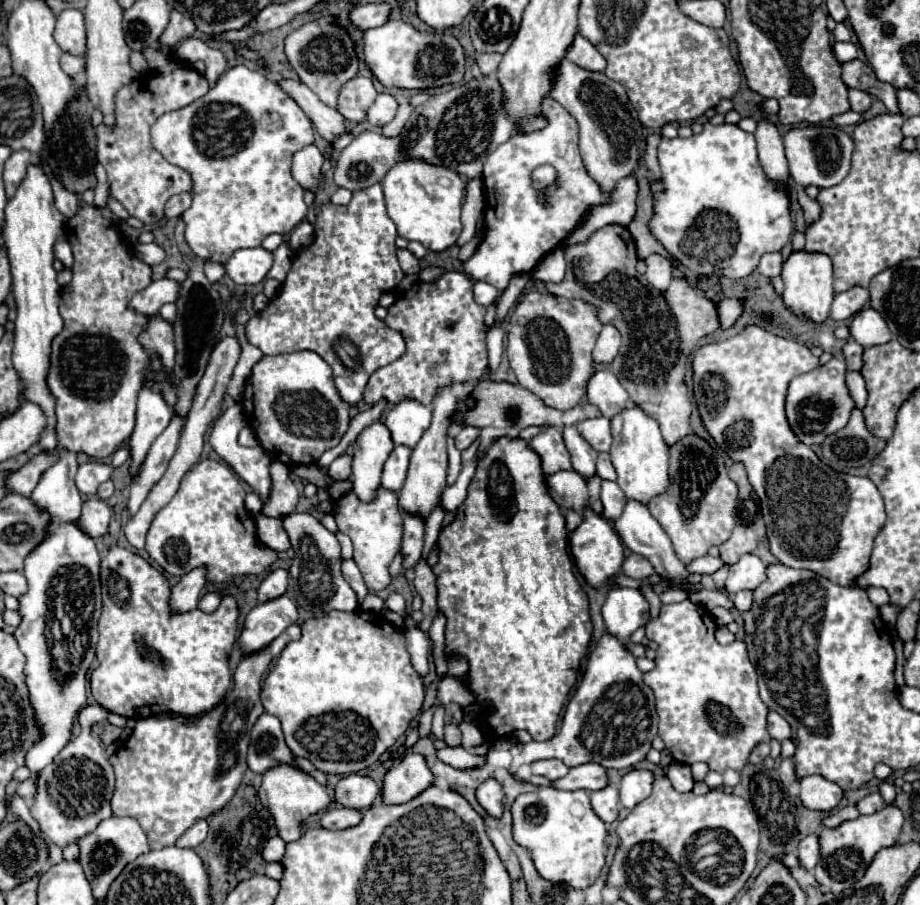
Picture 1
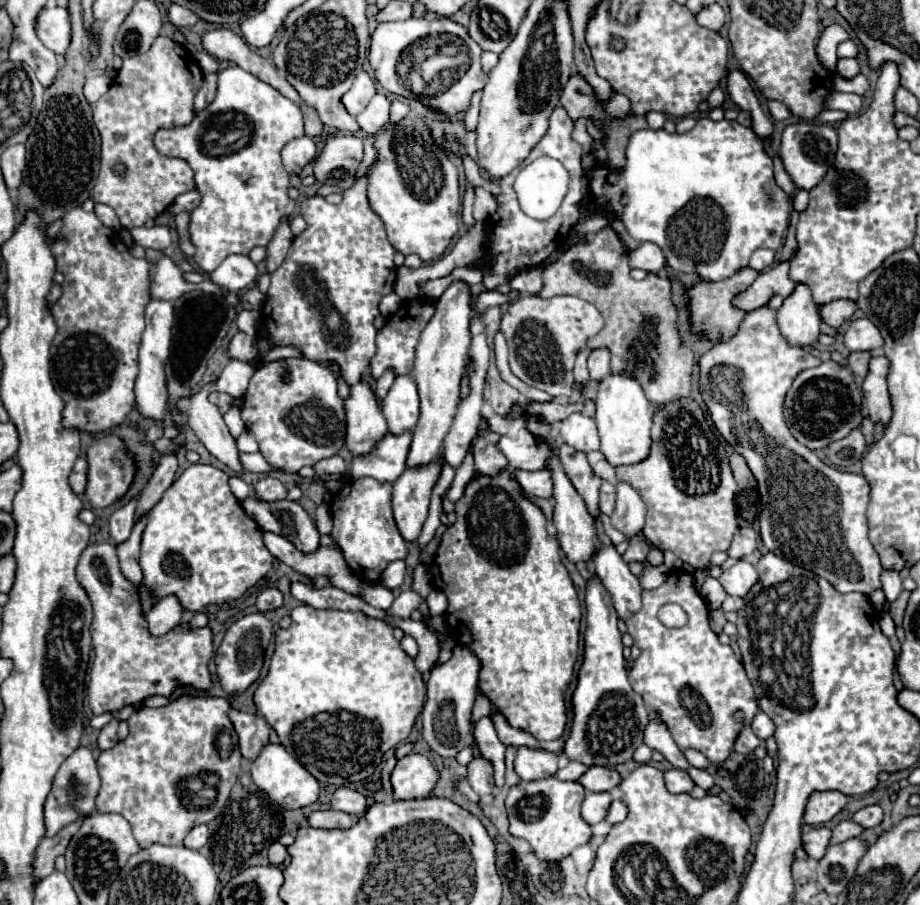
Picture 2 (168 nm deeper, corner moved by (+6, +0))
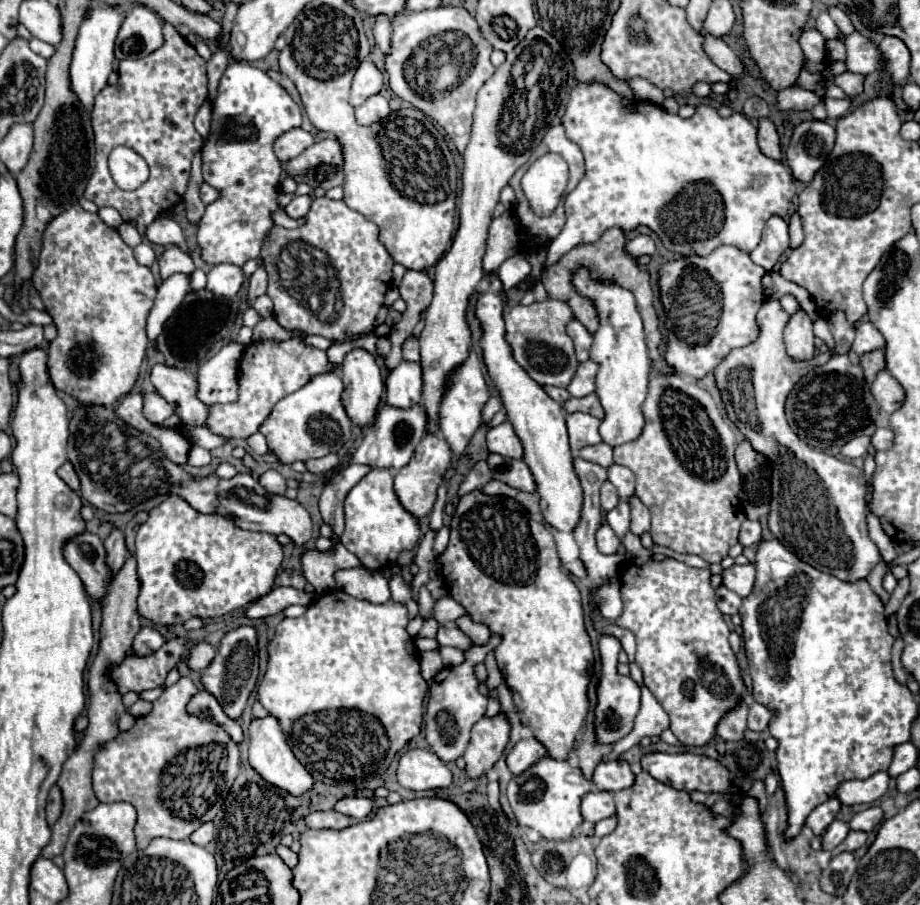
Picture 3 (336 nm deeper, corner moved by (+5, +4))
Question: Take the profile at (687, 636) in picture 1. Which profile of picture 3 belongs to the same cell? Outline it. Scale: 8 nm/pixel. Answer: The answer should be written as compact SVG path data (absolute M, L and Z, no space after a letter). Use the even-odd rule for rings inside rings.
M666 558L662 562L646 562L642 566L628 562L622 566L622 600L624 612L616 620L636 636L636 662L642 670L644 684L670 716L670 730L686 746L706 746L716 738L718 722L742 700L748 700L748 688L742 680L736 654L728 644L728 626L716 606L710 572L686 566L680 560Z

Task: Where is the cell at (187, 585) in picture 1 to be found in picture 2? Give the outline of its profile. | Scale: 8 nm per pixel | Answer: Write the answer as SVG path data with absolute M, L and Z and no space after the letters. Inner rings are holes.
M175 596L161 598L159 602L155 602L151 612L147 614L149 634L153 634L153 636L167 634L169 630L173 630L179 624L181 614L183 614L183 608Z

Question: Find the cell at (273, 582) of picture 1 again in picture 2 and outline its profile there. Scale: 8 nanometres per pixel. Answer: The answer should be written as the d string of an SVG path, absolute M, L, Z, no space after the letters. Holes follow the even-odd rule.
M265 588L257 596L257 610L267 612L267 610L277 610L283 604L283 594L277 588Z

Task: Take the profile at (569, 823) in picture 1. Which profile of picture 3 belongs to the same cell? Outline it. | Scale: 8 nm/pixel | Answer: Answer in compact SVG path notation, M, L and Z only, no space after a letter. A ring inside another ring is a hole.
M542 758L542 762L536 762L508 784L508 800L520 826L534 828L546 840L570 840L582 824L580 800L590 788L592 782L582 776L580 768L572 768L564 760Z

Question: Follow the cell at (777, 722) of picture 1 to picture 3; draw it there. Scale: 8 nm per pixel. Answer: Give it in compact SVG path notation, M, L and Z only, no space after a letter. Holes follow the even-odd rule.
M752 702L750 704L750 712L748 712L748 730L752 732L764 732L770 724L770 720L774 718L774 710L758 704L758 702Z

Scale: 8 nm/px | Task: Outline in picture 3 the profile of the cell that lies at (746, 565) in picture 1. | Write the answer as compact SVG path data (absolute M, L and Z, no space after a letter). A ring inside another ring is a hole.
M734 564L730 568L726 568L722 572L722 580L724 586L730 588L732 592L736 592L738 596L748 596L752 592L754 586L754 578L756 578L756 568L752 564Z

